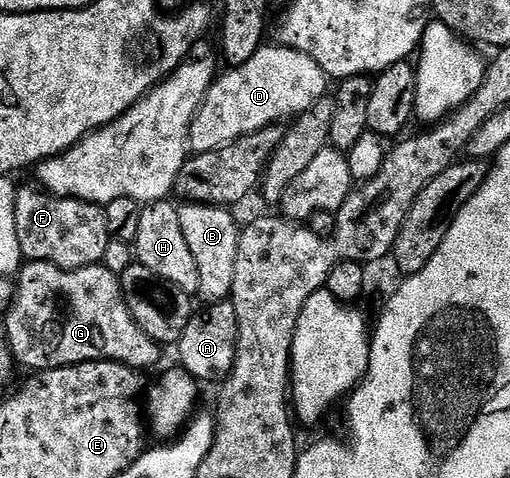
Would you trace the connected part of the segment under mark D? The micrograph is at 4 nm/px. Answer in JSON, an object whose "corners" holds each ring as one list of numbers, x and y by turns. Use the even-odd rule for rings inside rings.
{"corners":[[264,44,246,65,227,72,216,78,193,121,193,155,214,152,242,136,283,123,283,118,295,119,329,93,330,79,323,68,290,46]]}

